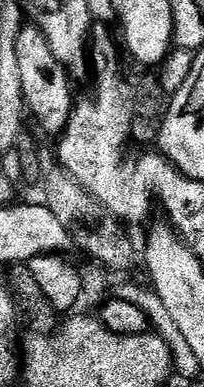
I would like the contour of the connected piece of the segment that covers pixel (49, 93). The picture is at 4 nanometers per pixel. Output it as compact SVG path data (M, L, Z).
M23 28L17 44L17 59L21 66L21 92L26 105L26 113L47 134L58 136L67 127L73 109L71 98L72 79L67 69L59 63L49 44L37 28Z

